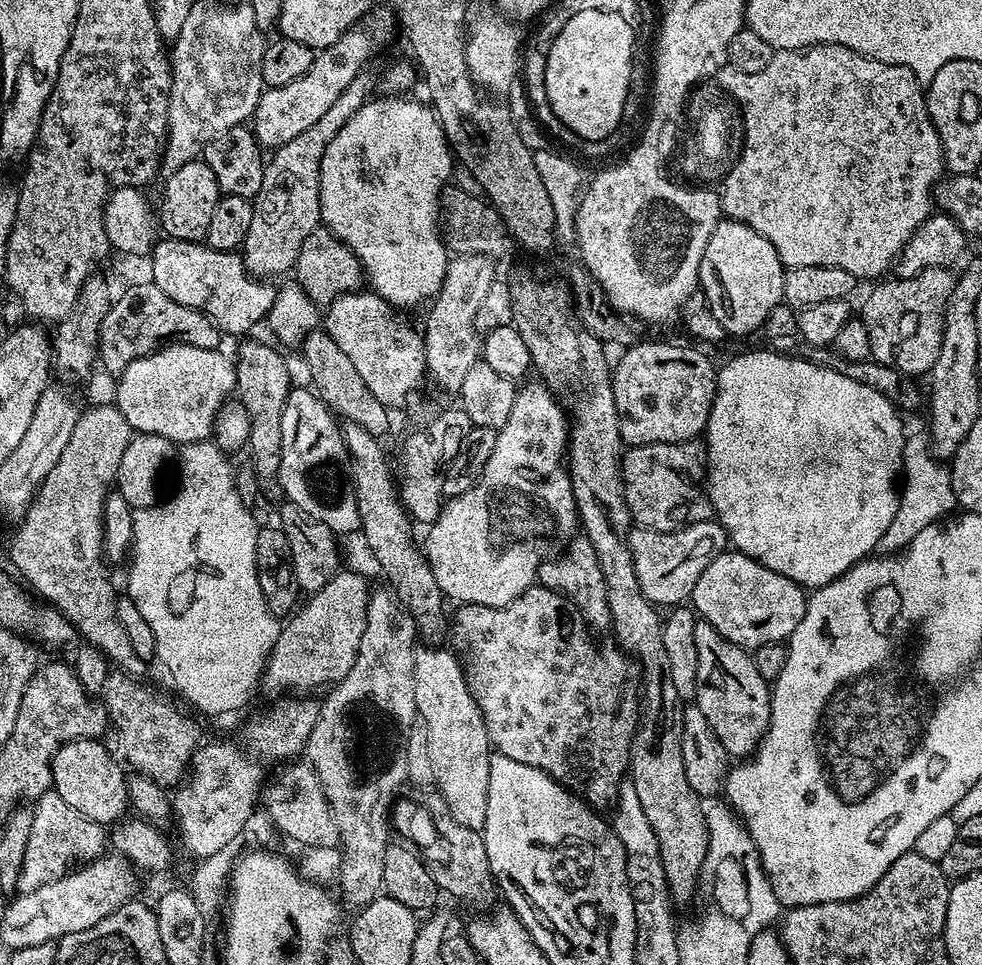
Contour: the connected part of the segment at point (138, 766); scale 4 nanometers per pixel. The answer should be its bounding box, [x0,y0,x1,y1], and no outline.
[102,670,201,786]

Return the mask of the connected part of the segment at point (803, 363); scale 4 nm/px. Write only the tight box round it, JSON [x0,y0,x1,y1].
[706,352,906,590]

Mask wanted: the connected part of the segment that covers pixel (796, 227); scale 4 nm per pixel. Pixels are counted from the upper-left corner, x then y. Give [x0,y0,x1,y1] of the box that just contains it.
[718,44,945,281]

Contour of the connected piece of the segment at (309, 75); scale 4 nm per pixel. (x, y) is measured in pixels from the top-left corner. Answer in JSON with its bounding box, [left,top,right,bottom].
[250,7,398,150]

